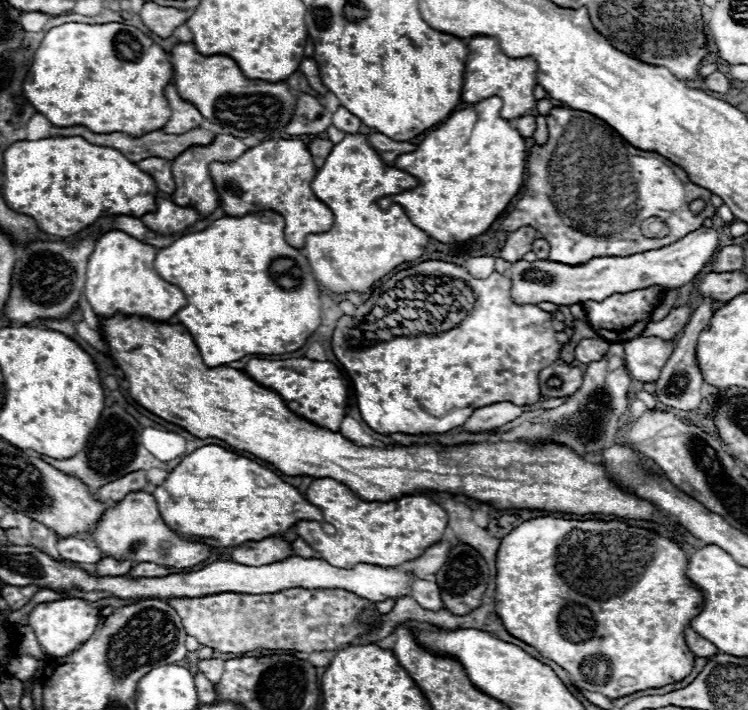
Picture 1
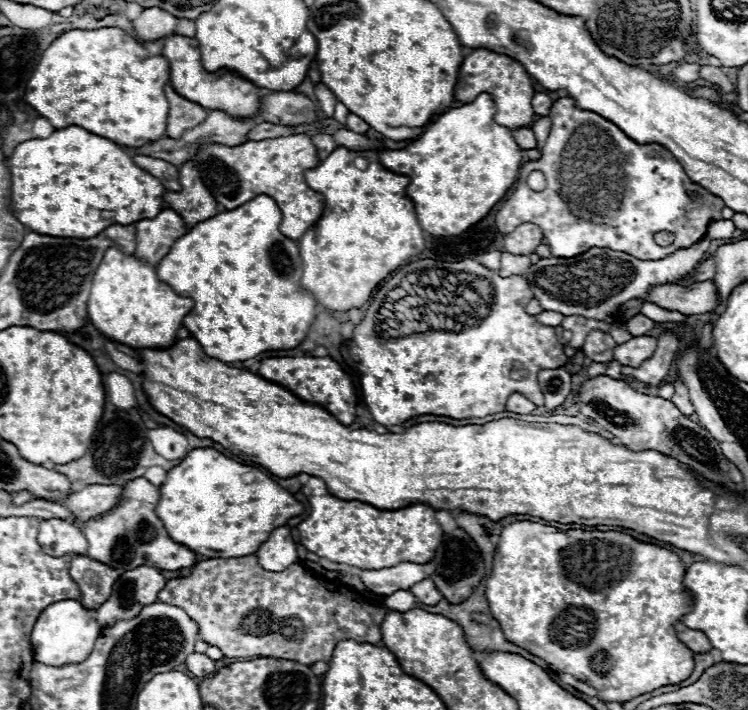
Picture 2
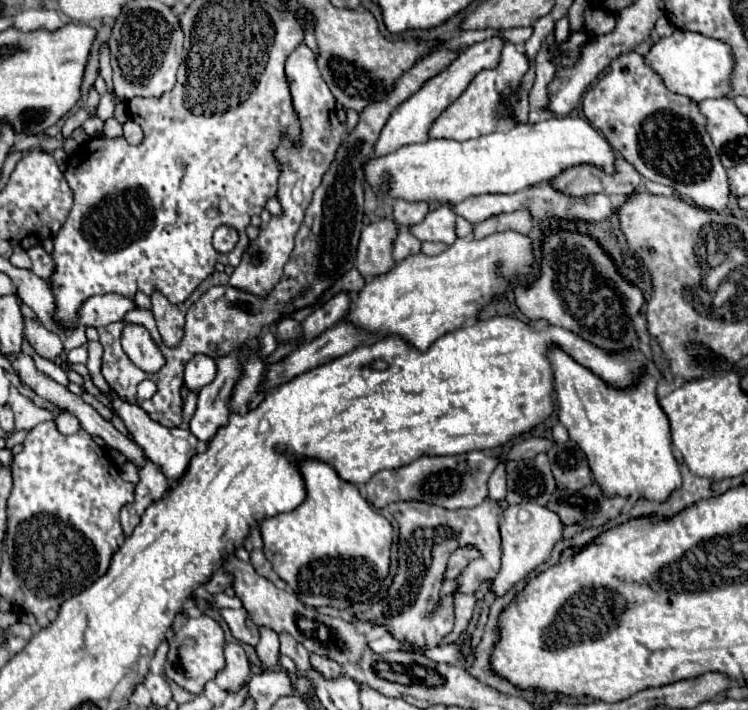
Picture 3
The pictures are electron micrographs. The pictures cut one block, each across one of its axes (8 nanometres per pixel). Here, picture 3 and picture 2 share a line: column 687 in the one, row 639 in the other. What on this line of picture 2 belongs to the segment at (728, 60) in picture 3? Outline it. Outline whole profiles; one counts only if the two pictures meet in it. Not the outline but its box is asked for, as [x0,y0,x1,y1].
[30,600,100,666]

